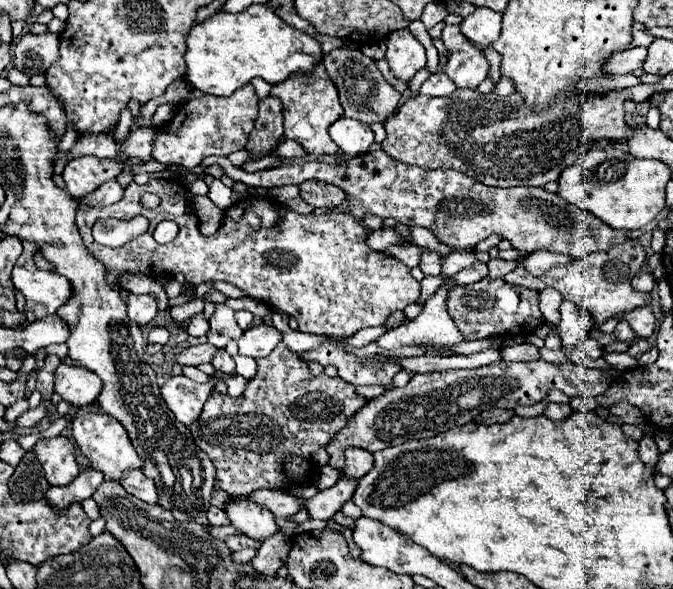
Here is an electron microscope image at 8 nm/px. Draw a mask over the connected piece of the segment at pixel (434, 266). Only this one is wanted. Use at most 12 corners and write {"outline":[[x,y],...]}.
{"outline":[[431,250],[421,254],[423,274],[441,274],[439,254]]}

